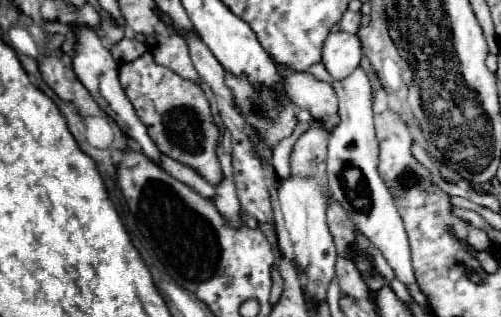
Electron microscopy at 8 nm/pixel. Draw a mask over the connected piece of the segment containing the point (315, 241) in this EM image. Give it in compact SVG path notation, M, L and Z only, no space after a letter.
M313 121L313 127L299 137L291 153L291 177L283 179L277 191L277 201L285 219L285 227L295 247L297 265L307 277L305 293L315 299L325 299L329 281L335 275L335 245L327 227L327 175L325 175L325 155L327 155L327 137L329 133L319 121Z

